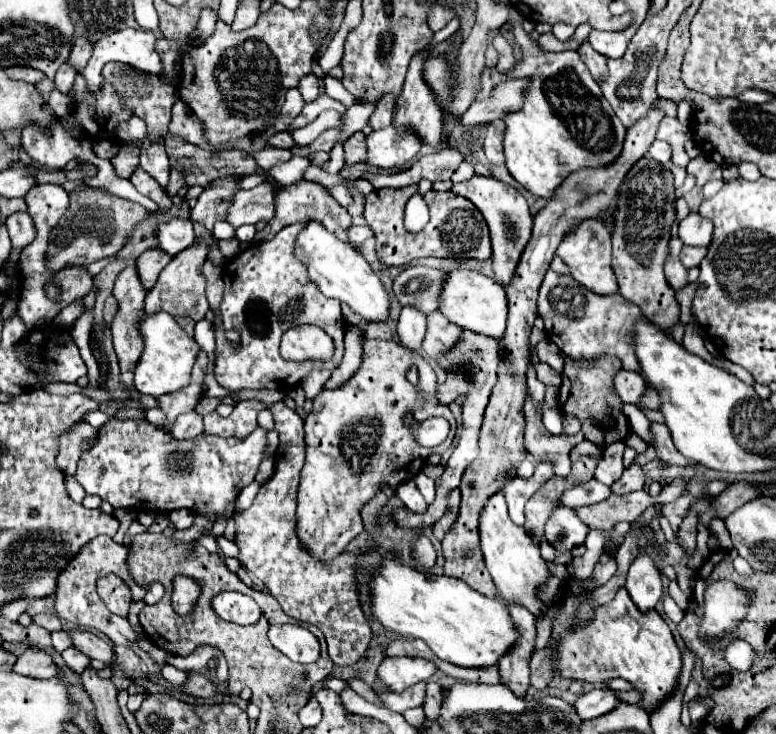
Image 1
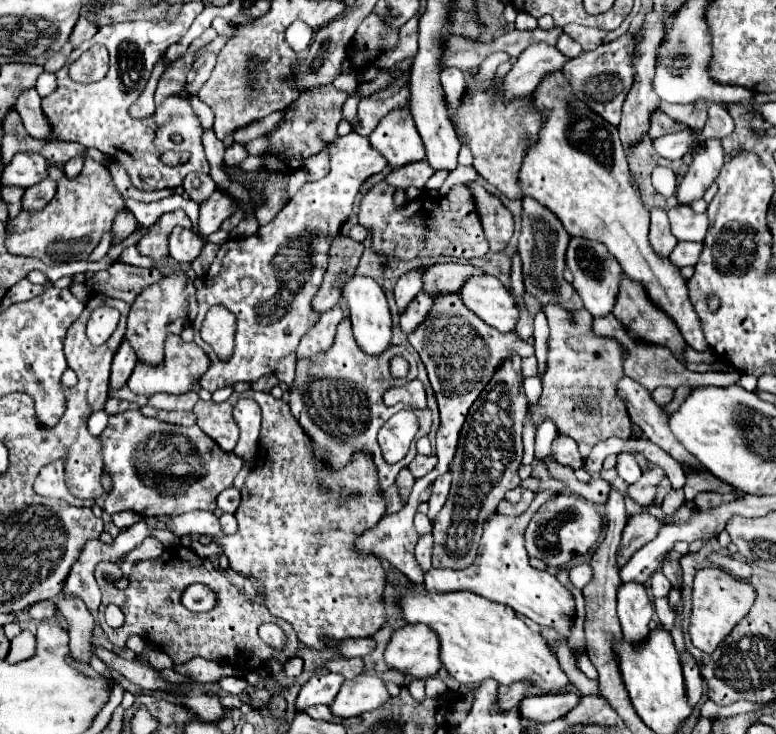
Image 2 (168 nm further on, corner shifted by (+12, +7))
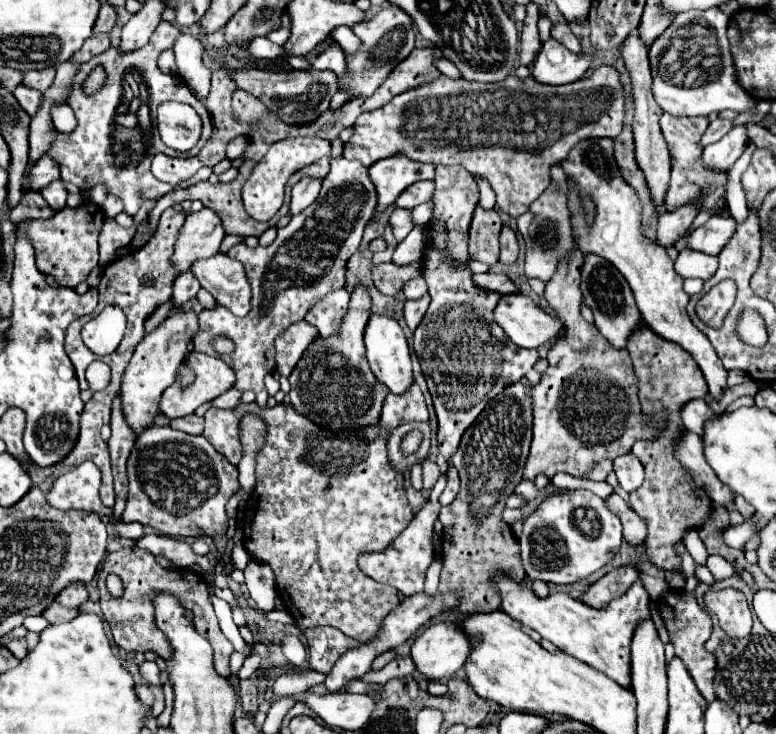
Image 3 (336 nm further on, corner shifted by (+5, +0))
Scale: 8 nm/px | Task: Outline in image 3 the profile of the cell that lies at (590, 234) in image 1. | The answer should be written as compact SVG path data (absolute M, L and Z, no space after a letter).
M585 254L581 266L581 292L583 292L583 300L593 310L595 326L599 328L599 332L611 344L617 344L617 348L625 348L629 334L637 330L641 324L641 314L637 312L635 298L625 276L621 276L621 272L617 272L617 268L613 268L613 264L609 264L605 258L597 254Z

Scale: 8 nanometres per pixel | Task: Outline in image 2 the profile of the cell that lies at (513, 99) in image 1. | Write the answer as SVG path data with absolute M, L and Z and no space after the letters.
M530 45L514 63L512 71L502 81L502 93L506 99L518 99L532 93L546 73L562 69L568 59L552 45Z

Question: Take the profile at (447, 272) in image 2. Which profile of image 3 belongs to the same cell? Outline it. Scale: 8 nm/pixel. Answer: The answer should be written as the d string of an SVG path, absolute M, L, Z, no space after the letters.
M485 272L485 274L473 274L473 284L491 292L499 292L499 294L509 294L509 292L517 292L515 284L505 276L505 274L493 274L493 272Z

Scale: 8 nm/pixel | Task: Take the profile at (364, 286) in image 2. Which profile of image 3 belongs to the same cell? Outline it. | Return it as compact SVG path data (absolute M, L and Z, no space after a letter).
M371 314L369 322L365 326L363 342L365 342L369 366L371 366L373 374L377 376L377 380L381 380L383 384L387 384L393 394L405 392L413 384L413 372L411 372L409 346L407 346L407 340L405 340L403 330L397 324L397 320L391 318L391 316L387 316L387 314Z

